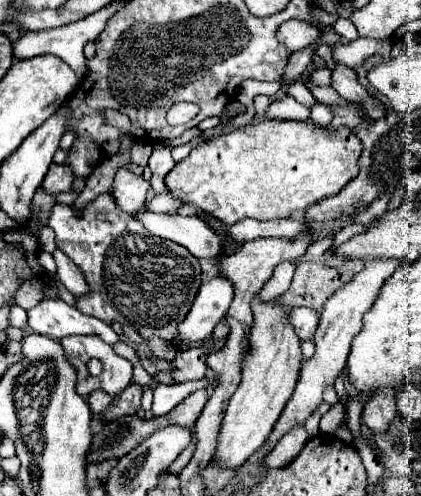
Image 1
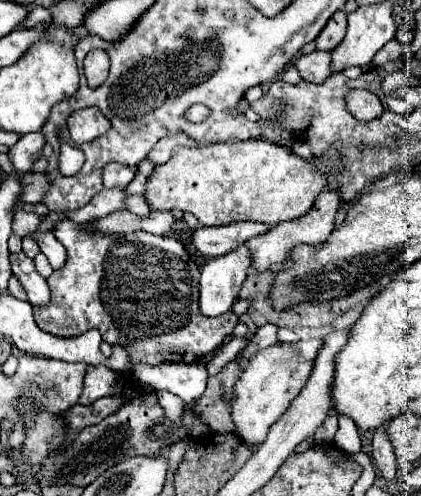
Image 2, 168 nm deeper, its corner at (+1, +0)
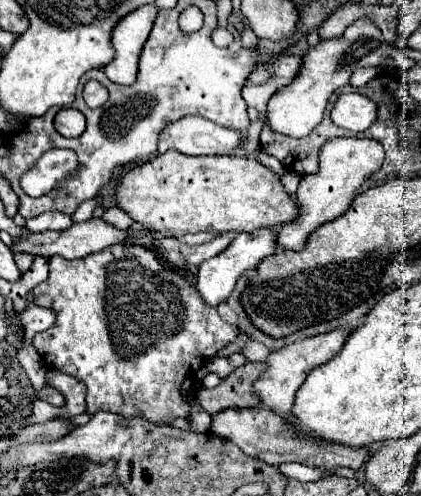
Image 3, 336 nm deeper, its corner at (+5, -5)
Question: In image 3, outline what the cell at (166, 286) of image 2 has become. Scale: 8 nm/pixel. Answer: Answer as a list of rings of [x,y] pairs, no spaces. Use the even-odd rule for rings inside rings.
[[[116,244],[116,246],[110,246],[110,250],[102,250],[102,252],[90,254],[90,256],[80,258],[80,260],[66,260],[66,258],[54,256],[54,258],[50,258],[50,276],[48,276],[48,280],[42,282],[42,284],[38,284],[30,292],[32,298],[38,298],[42,294],[46,294],[46,296],[52,298],[52,310],[56,312],[56,322],[48,330],[38,332],[32,342],[34,342],[36,350],[38,350],[38,354],[44,358],[44,364],[48,368],[56,368],[60,372],[76,376],[76,378],[80,378],[86,384],[86,388],[88,388],[86,404],[88,404],[88,412],[92,412],[92,414],[98,412],[98,410],[110,410],[110,412],[122,414],[126,418],[130,418],[130,416],[142,416],[142,418],[146,418],[150,422],[164,424],[164,426],[170,426],[168,420],[174,418],[174,416],[186,418],[188,404],[186,404],[184,396],[196,384],[196,372],[204,366],[206,360],[214,358],[220,348],[224,348],[228,342],[232,342],[238,336],[238,326],[222,322],[220,316],[218,316],[218,312],[202,302],[196,286],[192,282],[188,282],[176,268],[168,266],[154,248],[146,248],[146,246]]]

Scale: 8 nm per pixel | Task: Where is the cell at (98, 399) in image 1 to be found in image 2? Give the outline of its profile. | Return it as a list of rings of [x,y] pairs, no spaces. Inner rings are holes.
[[[92,365],[86,369],[86,375],[84,375],[84,391],[80,395],[80,403],[92,405],[96,399],[114,395],[120,389],[122,389],[122,379],[118,373],[114,373],[104,365],[96,365],[96,367]]]

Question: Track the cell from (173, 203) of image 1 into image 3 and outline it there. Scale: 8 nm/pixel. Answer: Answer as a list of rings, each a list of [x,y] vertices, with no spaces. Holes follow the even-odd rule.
[[[112,206],[108,208],[108,212],[102,216],[108,224],[114,224],[116,228],[132,228],[134,226],[134,220],[124,212],[120,210],[118,206]]]

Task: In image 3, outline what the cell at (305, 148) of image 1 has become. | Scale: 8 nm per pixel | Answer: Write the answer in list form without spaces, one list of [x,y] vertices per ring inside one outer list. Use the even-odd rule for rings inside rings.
[[[168,150],[168,152],[164,152],[162,156],[156,156],[156,158],[152,158],[150,162],[132,168],[132,170],[122,178],[122,182],[118,182],[118,186],[116,186],[116,204],[118,204],[124,212],[128,212],[128,214],[134,218],[134,222],[146,226],[148,230],[156,230],[156,232],[168,230],[168,232],[170,232],[172,236],[176,236],[176,238],[184,236],[186,232],[254,232],[254,230],[258,230],[258,228],[284,226],[284,224],[288,224],[288,222],[294,222],[294,220],[298,218],[298,214],[300,214],[300,206],[298,206],[296,196],[290,196],[290,194],[286,192],[280,176],[274,174],[270,168],[262,166],[254,156],[184,156],[184,154],[176,152],[176,150]]]

